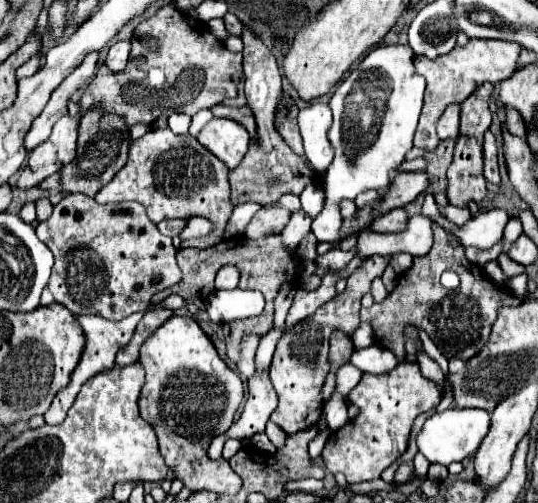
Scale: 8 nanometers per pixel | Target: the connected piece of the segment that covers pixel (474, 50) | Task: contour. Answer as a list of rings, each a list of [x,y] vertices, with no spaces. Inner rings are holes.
[[[469,40],[465,46],[455,46],[447,56],[439,56],[435,60],[429,60],[425,56],[415,56],[415,68],[427,80],[425,106],[419,120],[419,128],[415,132],[415,146],[433,152],[439,146],[439,136],[435,126],[441,114],[445,112],[445,108],[455,102],[461,104],[465,96],[469,96],[483,82],[499,84],[507,80],[517,70],[515,64],[519,50],[521,50],[519,44],[513,42],[509,44],[505,40]]]

